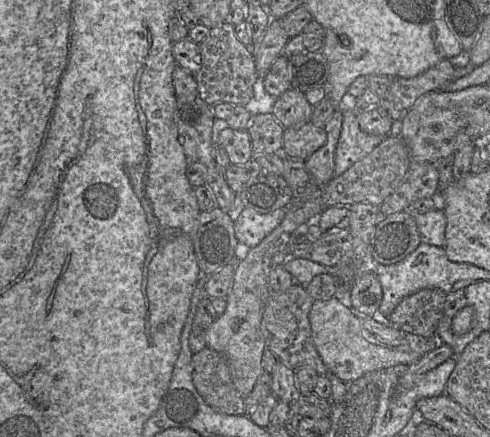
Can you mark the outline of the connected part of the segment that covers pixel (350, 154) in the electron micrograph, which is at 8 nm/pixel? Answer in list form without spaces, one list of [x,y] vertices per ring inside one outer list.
[[[348,92],[338,110],[343,115],[343,122],[335,151],[334,177],[342,175],[356,162],[369,155],[385,138],[367,134],[360,129],[357,101]]]

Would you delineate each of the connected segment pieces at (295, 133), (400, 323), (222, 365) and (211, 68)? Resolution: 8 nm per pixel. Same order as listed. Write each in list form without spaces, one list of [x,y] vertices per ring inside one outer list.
[[[311,121],[285,129],[282,154],[286,158],[305,161],[325,144],[326,139],[325,129],[315,126]]]
[[[422,289],[405,297],[386,321],[406,333],[423,338],[436,336],[445,301],[446,294],[441,289]]]
[[[206,346],[192,357],[193,384],[206,404],[229,415],[245,415],[244,397],[234,386],[224,355]]]
[[[224,23],[210,30],[208,37],[200,44],[202,67],[194,76],[200,98],[210,106],[218,103],[231,103],[234,106],[245,106],[254,94],[254,85],[259,79],[251,48],[243,45],[236,37],[234,26]]]

